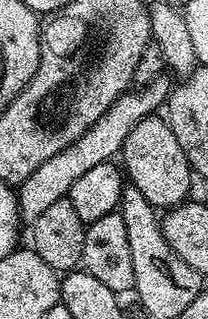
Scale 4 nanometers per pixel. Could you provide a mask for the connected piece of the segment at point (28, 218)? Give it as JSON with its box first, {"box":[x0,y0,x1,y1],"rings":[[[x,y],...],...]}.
{"box":[16,77,171,225],"rings":[[[160,77],[151,81],[146,87],[126,91],[113,102],[111,109],[107,109],[107,113],[103,113],[103,117],[99,117],[99,121],[95,121],[95,125],[91,125],[91,129],[87,129],[87,133],[83,133],[83,137],[79,137],[79,141],[55,153],[51,161],[45,161],[43,165],[39,165],[39,169],[35,169],[31,177],[27,177],[19,184],[16,188],[17,208],[21,214],[22,224],[31,225],[39,221],[39,216],[48,207],[55,205],[55,201],[68,196],[71,185],[75,185],[75,181],[79,181],[83,173],[95,169],[95,165],[103,165],[114,157],[120,156],[121,146],[127,141],[127,133],[131,133],[131,129],[135,129],[139,121],[143,121],[148,115],[160,112],[166,106],[171,92],[171,83],[168,83],[166,79]]]}

